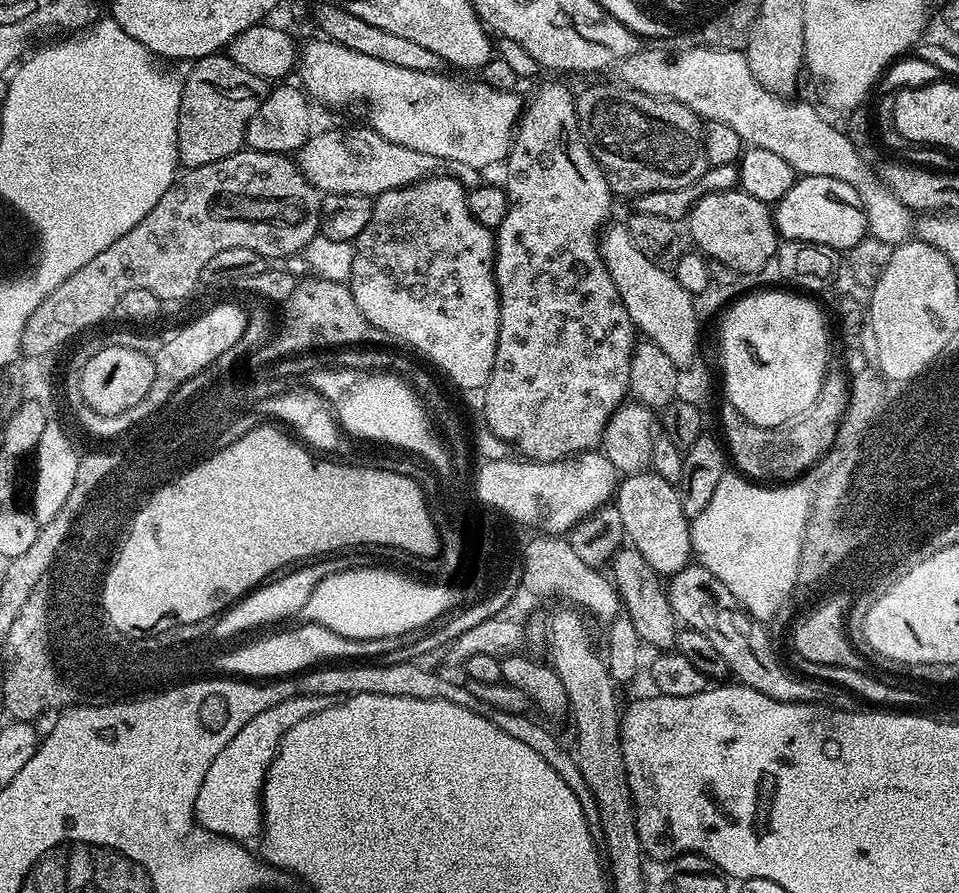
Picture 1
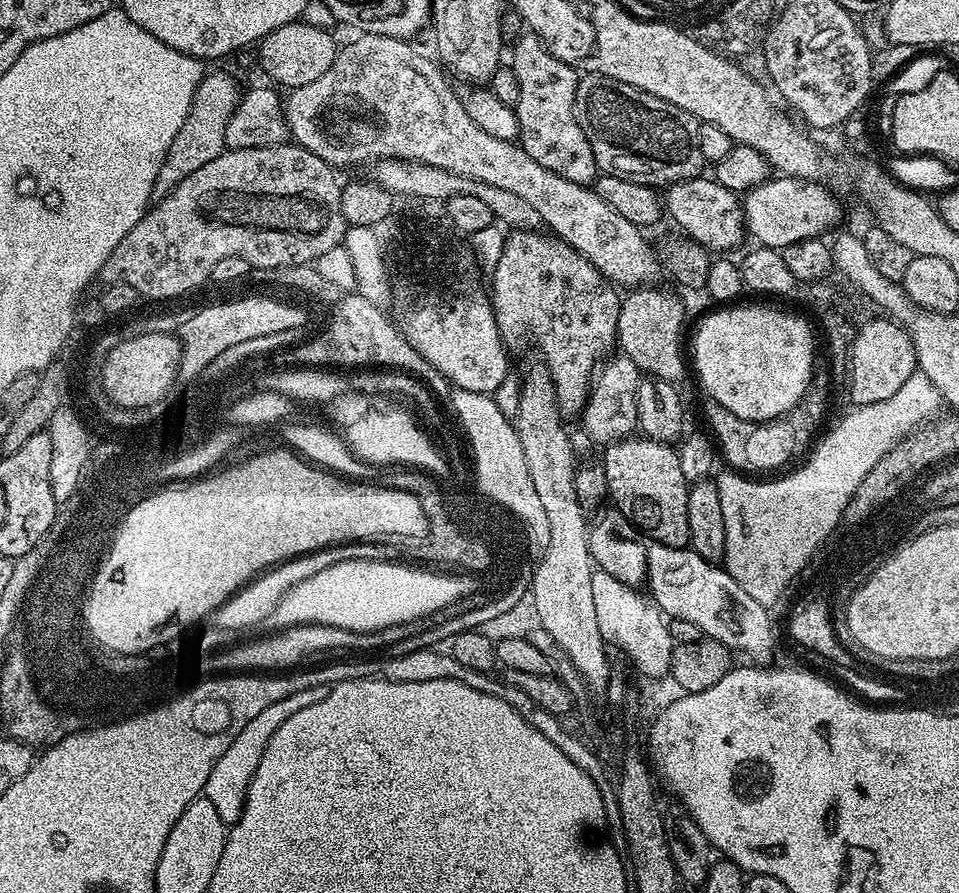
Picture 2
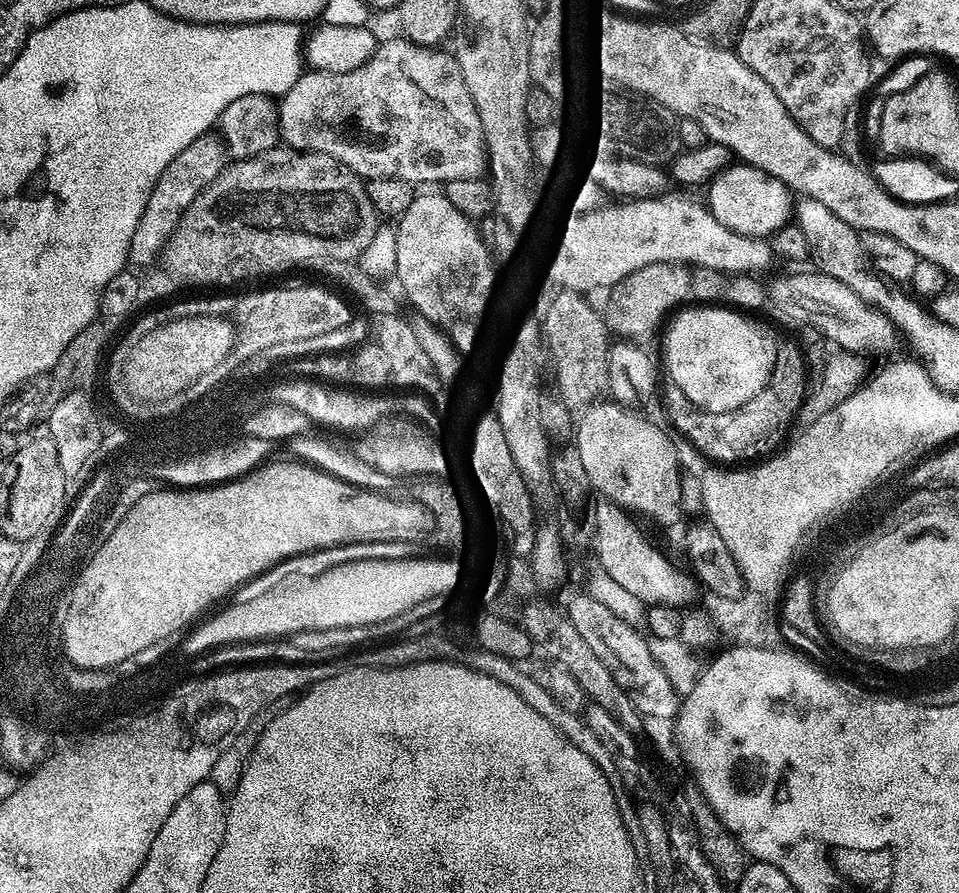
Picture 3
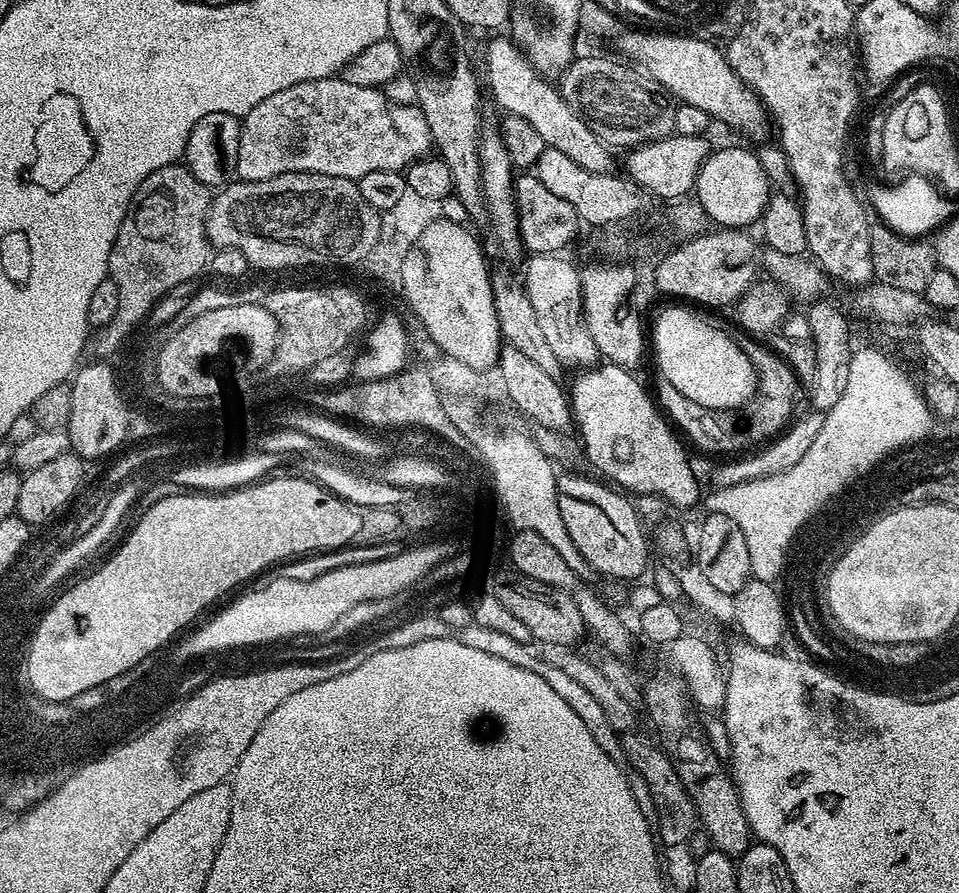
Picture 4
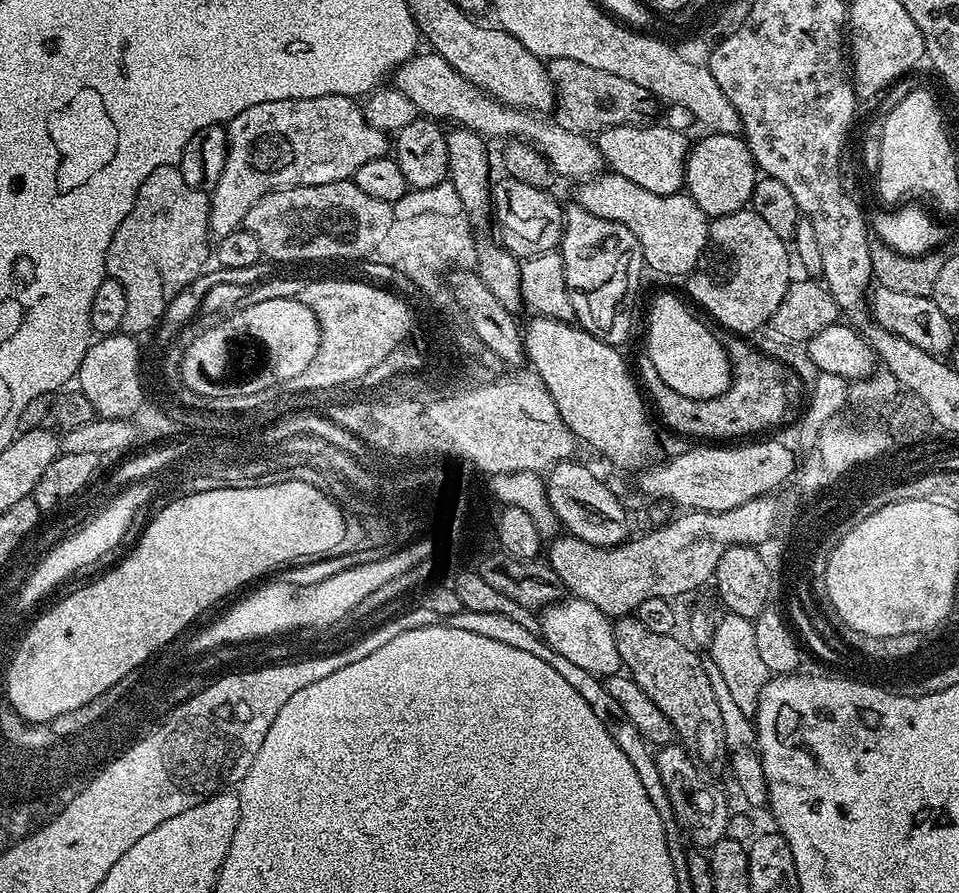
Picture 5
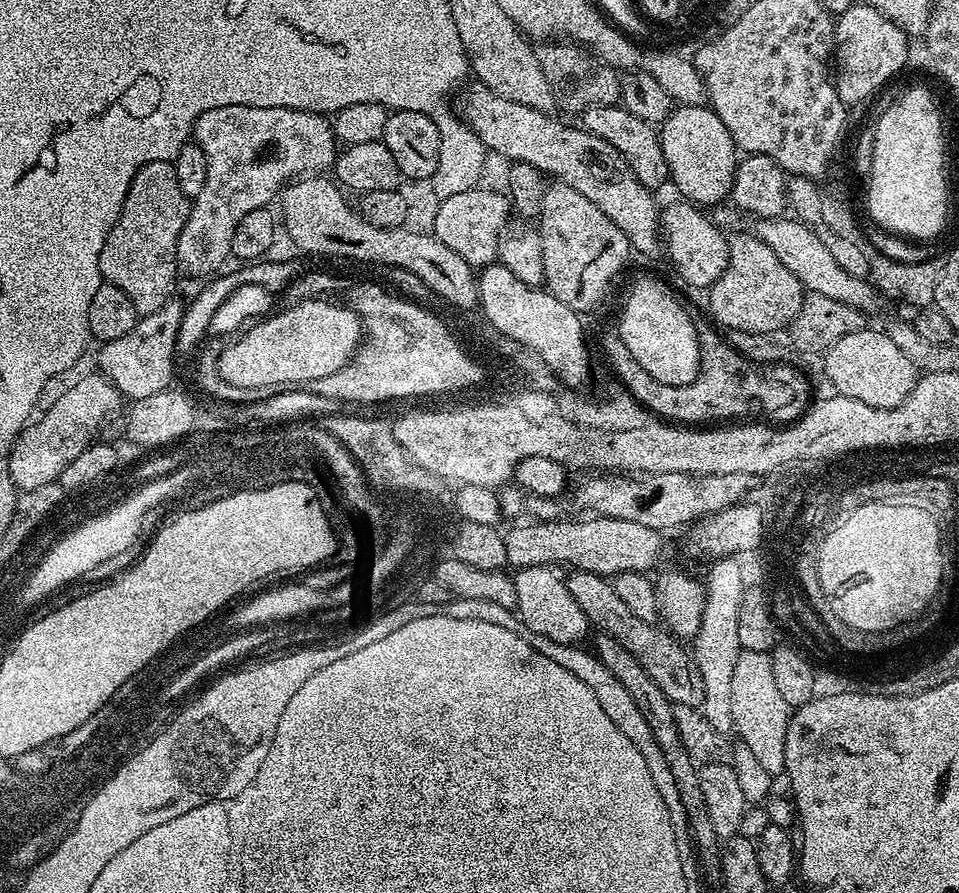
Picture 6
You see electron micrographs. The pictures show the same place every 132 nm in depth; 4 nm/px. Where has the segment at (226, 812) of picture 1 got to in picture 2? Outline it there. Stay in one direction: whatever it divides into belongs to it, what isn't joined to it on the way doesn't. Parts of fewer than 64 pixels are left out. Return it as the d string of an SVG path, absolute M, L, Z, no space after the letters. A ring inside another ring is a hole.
M329 684L307 687L306 690L300 690L296 694L290 695L289 698L284 698L281 702L268 706L253 721L248 722L245 729L238 734L238 737L234 738L234 742L230 744L226 753L222 754L222 758L215 763L214 770L210 772L210 777L208 777L203 791L205 799L211 802L224 823L233 824L241 816L245 796L248 793L254 771L258 768L258 762L261 761L262 754L265 752L270 738L278 730L278 726L286 722L286 719L290 718L291 715L298 714L300 710L314 706L317 702L322 702L322 699L327 697L330 688L331 685Z

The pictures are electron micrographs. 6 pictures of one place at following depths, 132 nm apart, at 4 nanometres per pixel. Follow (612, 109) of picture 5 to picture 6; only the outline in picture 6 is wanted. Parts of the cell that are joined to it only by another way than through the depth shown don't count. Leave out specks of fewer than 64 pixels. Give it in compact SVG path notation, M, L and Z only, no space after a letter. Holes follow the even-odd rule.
M544 42L536 48L536 57L561 109L564 107L568 112L583 114L587 108L610 106L621 99L621 77L617 69L611 68L581 45L571 42Z

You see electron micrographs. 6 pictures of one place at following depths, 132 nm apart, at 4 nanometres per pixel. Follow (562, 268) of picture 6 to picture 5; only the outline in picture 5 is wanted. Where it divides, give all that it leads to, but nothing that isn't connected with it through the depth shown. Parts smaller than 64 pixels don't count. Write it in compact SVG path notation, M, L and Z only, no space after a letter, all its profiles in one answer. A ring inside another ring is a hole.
M572 202L564 208L564 234L559 254L564 259L566 290L574 306L574 320L594 338L613 346L624 346L636 324L636 299L640 296L640 271L645 271L638 238L618 222L598 218Z

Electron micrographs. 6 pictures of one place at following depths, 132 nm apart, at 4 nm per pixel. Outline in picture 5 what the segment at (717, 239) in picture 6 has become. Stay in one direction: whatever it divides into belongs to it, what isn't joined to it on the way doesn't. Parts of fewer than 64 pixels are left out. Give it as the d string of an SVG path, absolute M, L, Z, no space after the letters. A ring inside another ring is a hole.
M611 170L583 181L577 188L580 189L574 196L575 203L590 210L590 214L598 214L598 218L626 226L626 230L638 238L638 246L642 246L645 265L664 276L687 277L699 265L696 263L704 247L709 247L709 217L687 194L650 194L650 190L642 190L642 186L630 182L630 178L622 178L622 174Z

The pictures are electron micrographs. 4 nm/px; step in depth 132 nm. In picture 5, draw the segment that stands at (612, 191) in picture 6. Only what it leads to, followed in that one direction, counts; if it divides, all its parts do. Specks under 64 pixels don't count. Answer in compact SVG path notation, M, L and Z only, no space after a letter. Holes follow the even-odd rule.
M424 50L411 56L407 62L396 67L395 76L394 86L402 90L402 94L406 94L410 102L414 102L417 113L425 117L437 122L453 120L453 125L469 128L471 132L477 132L485 138L504 136L503 138L527 140L545 156L549 169L557 177L565 176L568 180L583 182L601 171L600 151L596 149L596 141L591 135L573 130L563 123L555 124L548 120L552 118L547 115L522 112L518 108L501 104L499 100L462 78L462 74L458 74L458 70L454 70L454 66L450 66L450 62L446 62L446 58L442 58L434 50Z

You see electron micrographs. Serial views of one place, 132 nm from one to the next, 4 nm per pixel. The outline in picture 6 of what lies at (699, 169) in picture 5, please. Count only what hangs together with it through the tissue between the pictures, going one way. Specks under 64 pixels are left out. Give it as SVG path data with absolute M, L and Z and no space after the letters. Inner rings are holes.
M704 104L673 107L658 131L671 183L676 183L685 201L705 206L729 199L738 163L738 149L730 130L726 130L722 118L718 118L711 107Z

